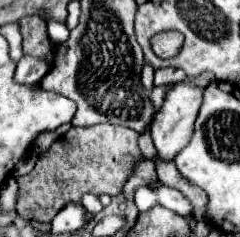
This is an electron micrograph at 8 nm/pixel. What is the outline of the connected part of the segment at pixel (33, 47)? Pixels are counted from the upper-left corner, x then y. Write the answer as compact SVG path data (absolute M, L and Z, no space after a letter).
M24 17L18 21L20 25L20 33L24 37L24 55L32 55L36 59L44 59L46 51L48 51L48 33L46 33L46 23L38 17Z

